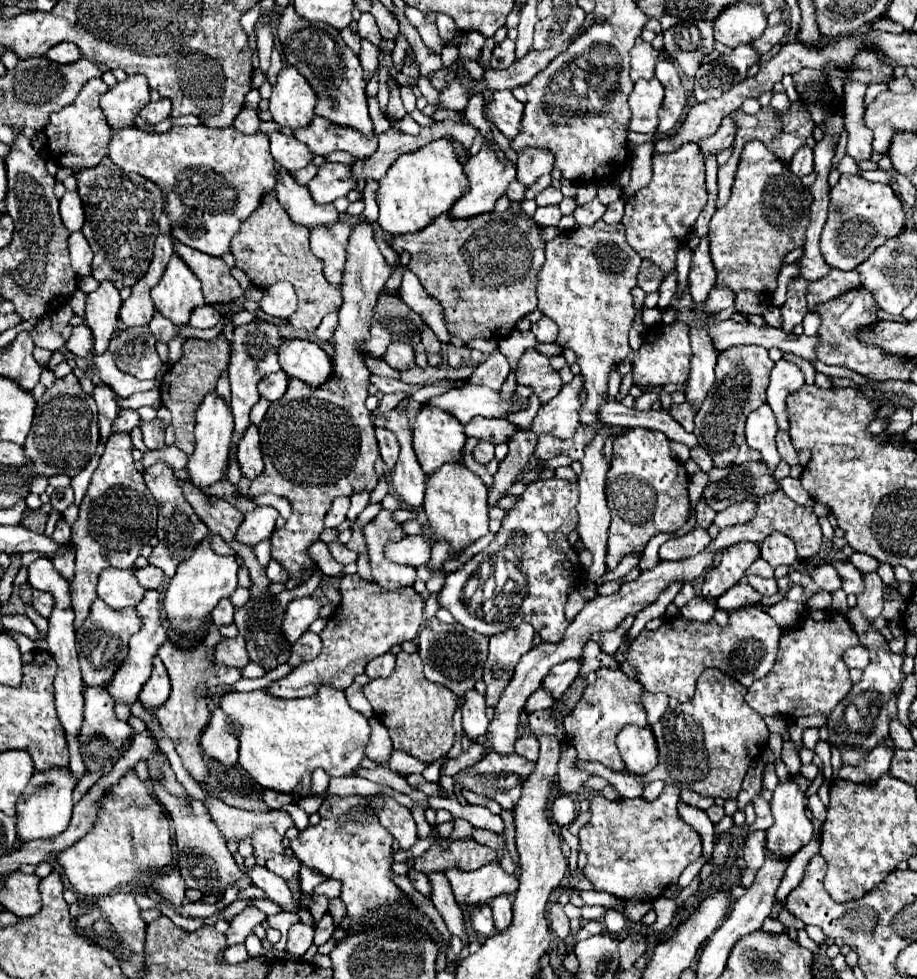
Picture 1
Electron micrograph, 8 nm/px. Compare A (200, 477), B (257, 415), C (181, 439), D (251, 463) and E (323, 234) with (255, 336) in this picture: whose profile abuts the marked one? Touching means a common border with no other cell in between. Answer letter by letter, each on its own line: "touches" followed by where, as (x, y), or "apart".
A: touches (233, 424)
B: touches (252, 408)
C: touches (229, 359)
D: touches (243, 435)
E: apart

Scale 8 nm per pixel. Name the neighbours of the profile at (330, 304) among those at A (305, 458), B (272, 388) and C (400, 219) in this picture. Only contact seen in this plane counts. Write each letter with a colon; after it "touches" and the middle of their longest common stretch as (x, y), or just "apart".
A: touches (342, 299)
B: apart
C: apart

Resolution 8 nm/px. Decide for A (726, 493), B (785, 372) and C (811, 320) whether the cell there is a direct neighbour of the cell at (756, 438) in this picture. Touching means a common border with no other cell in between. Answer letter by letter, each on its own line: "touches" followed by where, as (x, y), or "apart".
A: touches (768, 466)
B: touches (773, 414)
C: apart

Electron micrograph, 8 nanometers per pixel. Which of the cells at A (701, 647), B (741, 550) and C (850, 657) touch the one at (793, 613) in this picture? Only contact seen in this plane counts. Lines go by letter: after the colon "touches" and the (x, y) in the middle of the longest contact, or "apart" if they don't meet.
A: touches (772, 618)
B: apart
C: apart

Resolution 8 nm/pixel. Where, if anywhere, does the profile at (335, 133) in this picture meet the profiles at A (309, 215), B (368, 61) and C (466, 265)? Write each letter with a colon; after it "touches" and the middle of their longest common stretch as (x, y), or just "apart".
A: apart
B: apart
C: apart

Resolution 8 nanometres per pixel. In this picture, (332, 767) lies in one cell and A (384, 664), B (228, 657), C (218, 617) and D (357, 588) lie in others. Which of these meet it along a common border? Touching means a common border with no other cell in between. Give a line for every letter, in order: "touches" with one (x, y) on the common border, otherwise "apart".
A: apart
B: apart
C: apart
D: touches (302, 697)

